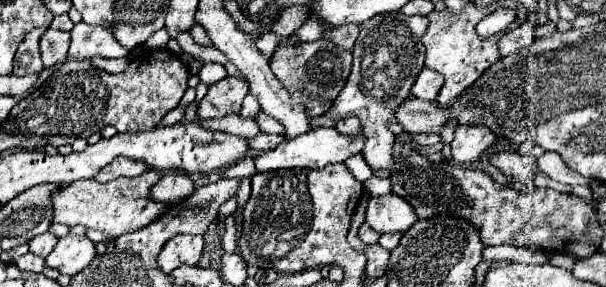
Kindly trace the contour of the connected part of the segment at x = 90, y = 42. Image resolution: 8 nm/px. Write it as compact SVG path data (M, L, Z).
M82 21L74 25L72 29L72 43L70 43L68 59L90 59L94 55L114 59L114 57L128 57L130 51L118 45L110 29L102 25L88 25Z

